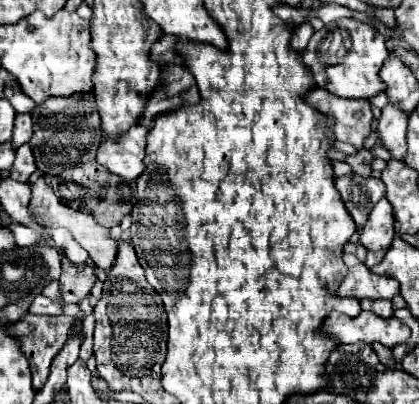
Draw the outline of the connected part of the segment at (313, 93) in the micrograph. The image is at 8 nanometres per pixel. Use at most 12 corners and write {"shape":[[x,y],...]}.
{"shape":[[314,87],[304,101],[334,119],[332,139],[362,149],[372,111],[366,99],[342,99]]}

